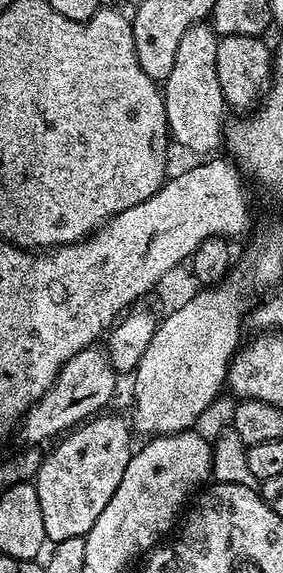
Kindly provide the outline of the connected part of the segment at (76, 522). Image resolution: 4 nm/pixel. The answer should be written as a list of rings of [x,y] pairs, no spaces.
[[[101,413],[67,432],[55,444],[57,447],[41,458],[34,486],[38,505],[42,505],[45,540],[57,543],[70,537],[83,539],[94,529],[94,521],[110,505],[110,497],[114,497],[122,482],[122,473],[126,473],[126,465],[130,465],[134,454],[134,431],[125,416],[123,419],[120,415],[108,414]]]

